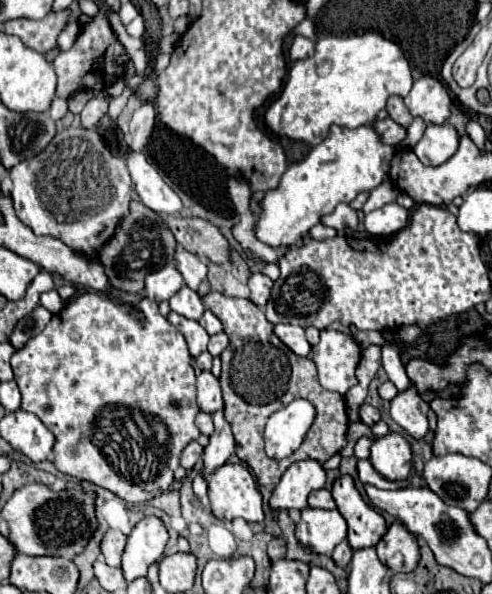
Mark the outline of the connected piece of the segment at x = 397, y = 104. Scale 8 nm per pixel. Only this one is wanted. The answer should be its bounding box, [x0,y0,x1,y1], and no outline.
[386,96,412,128]

